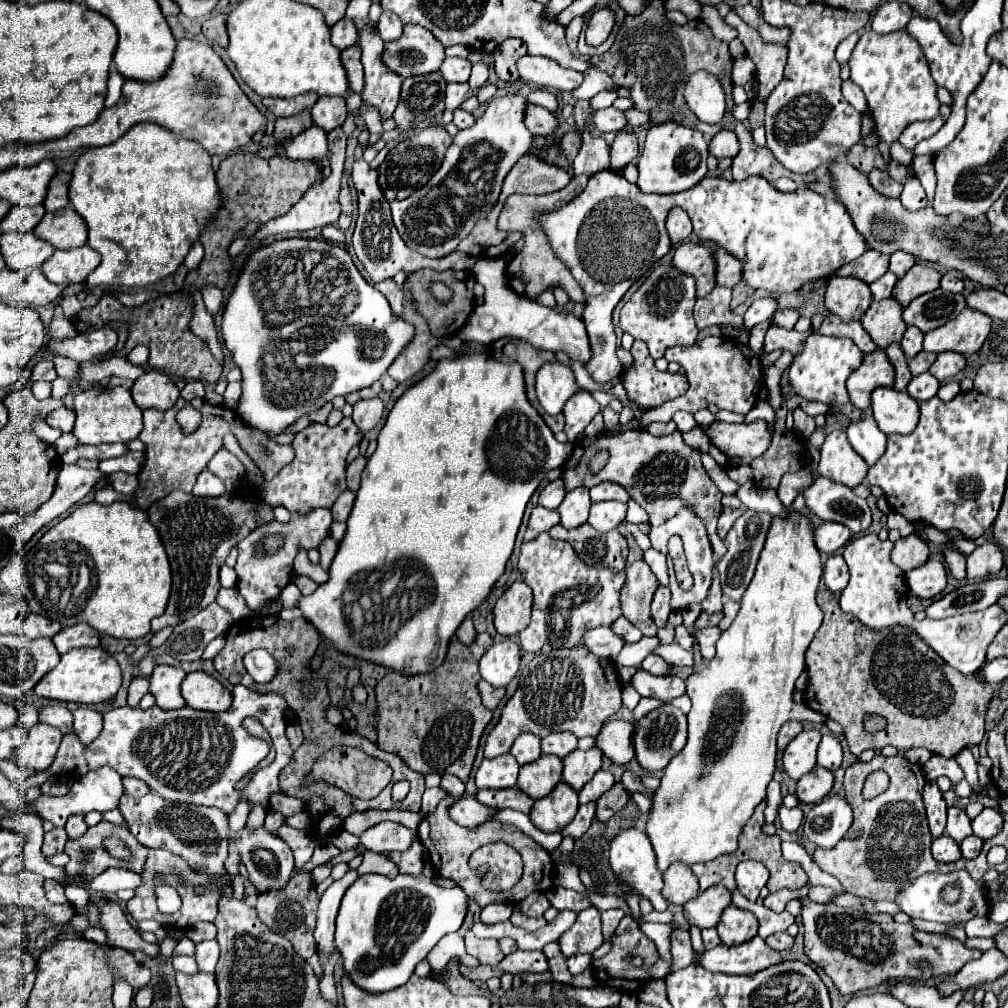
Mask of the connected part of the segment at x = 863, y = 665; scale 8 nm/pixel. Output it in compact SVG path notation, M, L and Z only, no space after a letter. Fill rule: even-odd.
M820 590L816 602L824 612L824 622L806 650L806 668L810 674L810 682L804 696L806 704L812 710L822 712L826 718L838 722L844 728L844 736L852 754L858 756L868 748L882 748L892 744L898 750L922 746L930 752L942 754L944 758L952 758L968 744L980 744L984 736L984 714L994 696L990 684L980 682L978 676L966 676L948 666L932 648L928 648L912 630L904 626L882 632L866 628L858 622L858 618L840 610L838 596L834 596L830 590ZM868 712L884 716L888 720L886 730L878 734L856 730L862 728L862 718Z

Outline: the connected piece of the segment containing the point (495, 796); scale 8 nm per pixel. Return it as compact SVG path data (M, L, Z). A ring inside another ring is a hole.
M504 788L504 790L478 790L478 802L490 808L512 808L524 814L530 814L534 800L522 794L518 788Z

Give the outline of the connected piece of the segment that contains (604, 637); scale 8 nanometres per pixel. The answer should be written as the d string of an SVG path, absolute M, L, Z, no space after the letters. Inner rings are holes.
M596 628L596 630L590 630L586 636L584 636L584 644L594 650L596 656L600 658L610 658L610 660L616 660L616 656L620 654L624 642L622 638L618 638L618 634L614 634L614 630L610 628Z

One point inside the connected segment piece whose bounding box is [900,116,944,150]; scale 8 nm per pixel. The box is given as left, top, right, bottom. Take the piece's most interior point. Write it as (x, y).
(918, 131)

